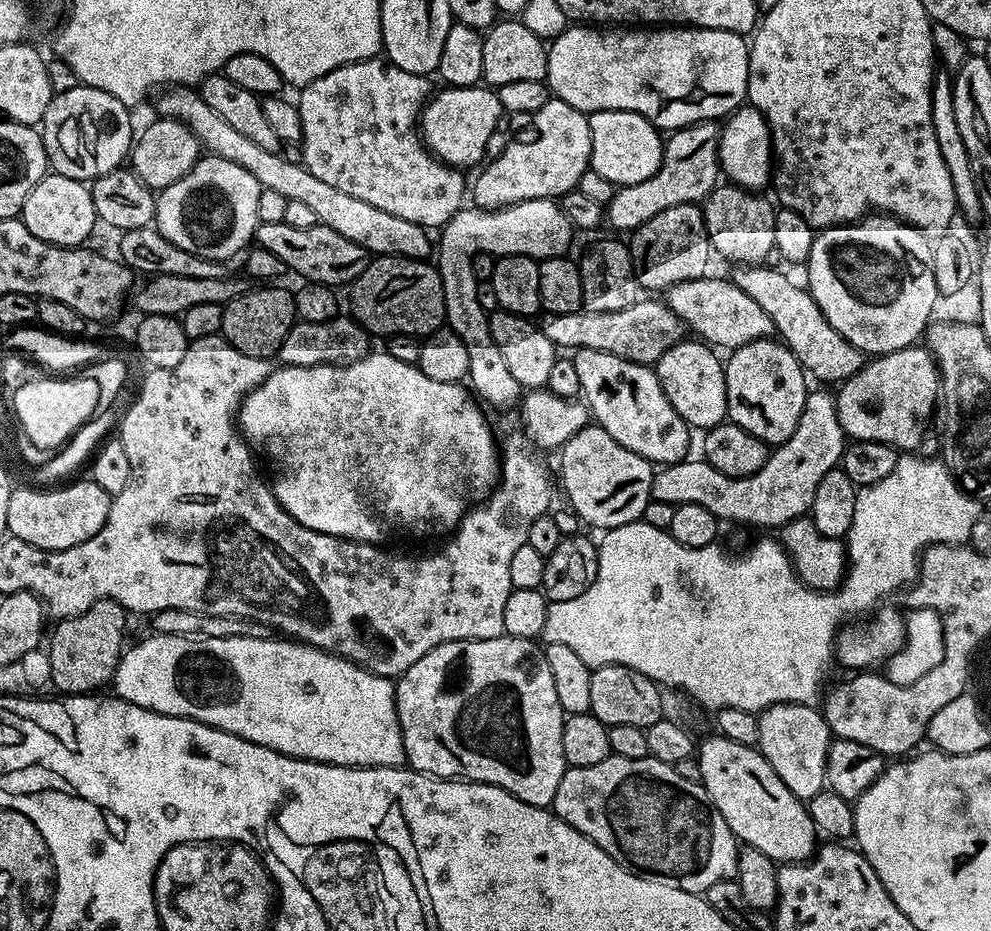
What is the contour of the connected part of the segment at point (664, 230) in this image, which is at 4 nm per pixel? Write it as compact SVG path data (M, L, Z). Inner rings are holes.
M699 203L679 204L662 210L662 214L654 214L650 222L631 233L630 251L636 283L641 289L649 288L652 291L649 293L660 294L678 286L678 282L702 278L709 271L708 259L714 256L706 234L703 207Z

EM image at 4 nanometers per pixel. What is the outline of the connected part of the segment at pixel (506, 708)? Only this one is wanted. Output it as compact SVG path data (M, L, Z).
M507 634L489 640L455 640L446 642L430 654L418 658L410 670L406 670L395 681L396 685L396 713L400 719L402 742L407 767L424 773L425 776L437 778L463 778L478 784L493 784L510 794L514 794L522 802L530 806L548 808L554 794L558 794L558 782L562 782L562 774L566 767L562 754L562 726L565 711L562 702L558 702L558 693L554 691L554 674L550 674L550 662L546 662L544 648L536 640L514 638Z

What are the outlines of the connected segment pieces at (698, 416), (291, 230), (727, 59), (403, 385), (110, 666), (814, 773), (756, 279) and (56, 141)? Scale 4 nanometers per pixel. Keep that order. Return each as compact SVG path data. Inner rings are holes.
M685 338L679 344L670 346L662 358L654 366L654 371L666 398L670 398L670 406L678 410L678 414L693 429L707 430L713 428L715 424L725 423L728 414L728 403L726 402L726 378L724 377L724 365L721 357L716 357L717 353L709 345L696 338Z
M266 222L256 225L255 243L265 248L285 263L289 273L297 272L304 282L327 284L329 286L351 285L366 270L370 263L370 254L358 242L350 242L350 238L342 238L324 224L317 222L306 230L298 230L284 222Z
M569 26L547 45L546 83L555 99L585 114L626 110L642 114L642 118L650 121L657 130L689 128L691 124L727 118L745 103L748 94L748 45L749 41L741 33L717 28L632 26L627 30L605 30L600 26Z
M372 350L367 356L347 362L310 366L285 364L277 367L240 403L238 427L240 435L253 449L261 448L266 455L276 456L276 480L271 481L272 492L277 502L299 524L327 536L339 536L341 540L359 540L362 544L379 545L388 528L405 528L416 536L432 536L435 532L451 533L464 519L470 505L479 505L492 495L492 489L497 487L500 478L498 440L496 444L492 437L492 428L488 425L487 418L480 413L479 406L481 407L473 393L463 383L434 382L434 378L426 378L426 374L422 374L419 366L398 362L398 358L394 358L387 350Z
M99 600L90 606L90 610L82 610L82 614L71 616L59 621L56 629L51 629L50 639L46 644L46 651L50 658L50 674L52 675L52 688L60 694L70 696L83 696L95 693L103 684L111 685L116 675L116 668L120 664L120 657L125 651L124 644L124 616L126 610L113 600Z
M771 704L758 716L758 751L786 782L790 794L807 802L826 788L826 754L833 742L823 711L804 704Z
M736 266L731 269L730 279L733 284L743 290L766 314L770 314L770 322L775 335L792 351L794 358L804 367L809 377L817 376L826 383L835 385L850 379L859 368L866 363L865 353L855 348L818 310L818 302L814 302L807 287L795 284L784 272L769 266Z
M75 87L53 95L42 121L44 149L55 175L91 182L129 159L134 143L132 116L129 105L118 102L106 90Z

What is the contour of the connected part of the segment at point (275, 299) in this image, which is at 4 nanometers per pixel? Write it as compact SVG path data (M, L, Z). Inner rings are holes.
M256 287L223 305L224 317L220 332L228 343L242 350L242 354L268 358L271 357L271 352L272 355L279 353L286 334L297 323L296 298L291 291L287 292L284 288Z

